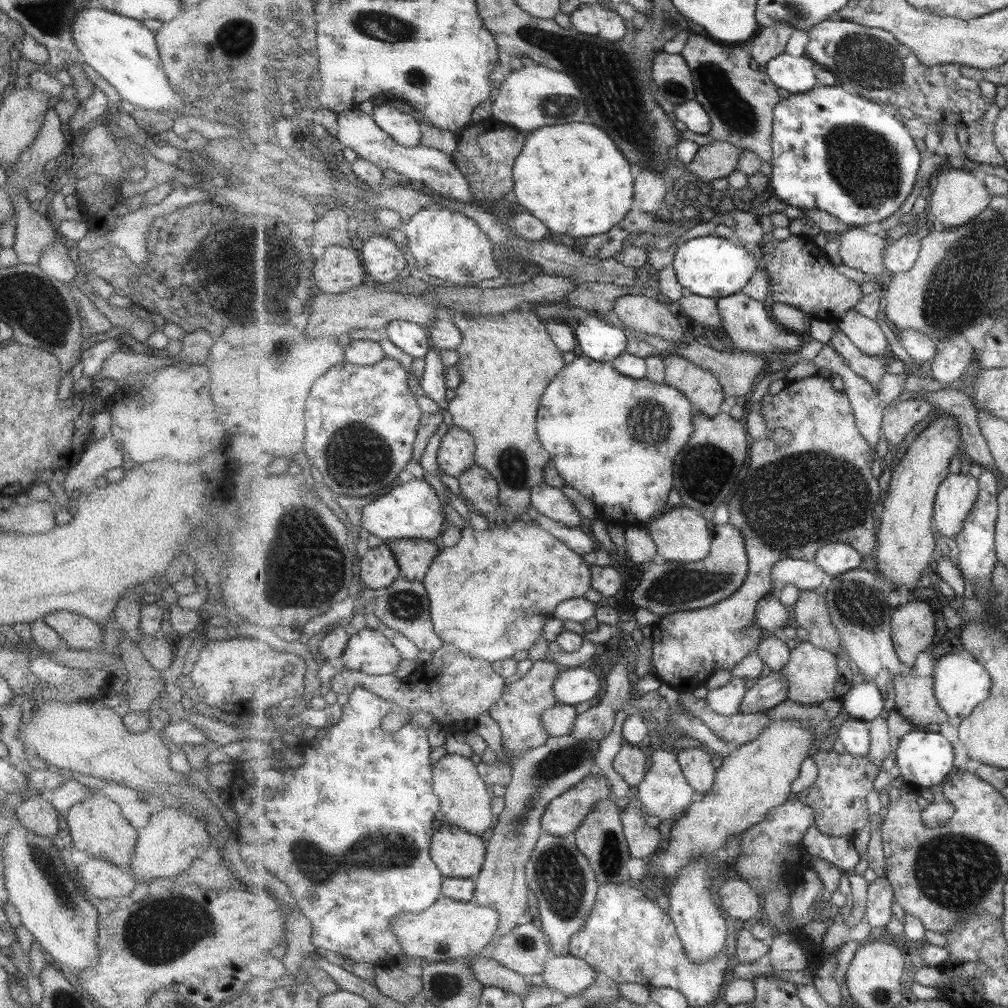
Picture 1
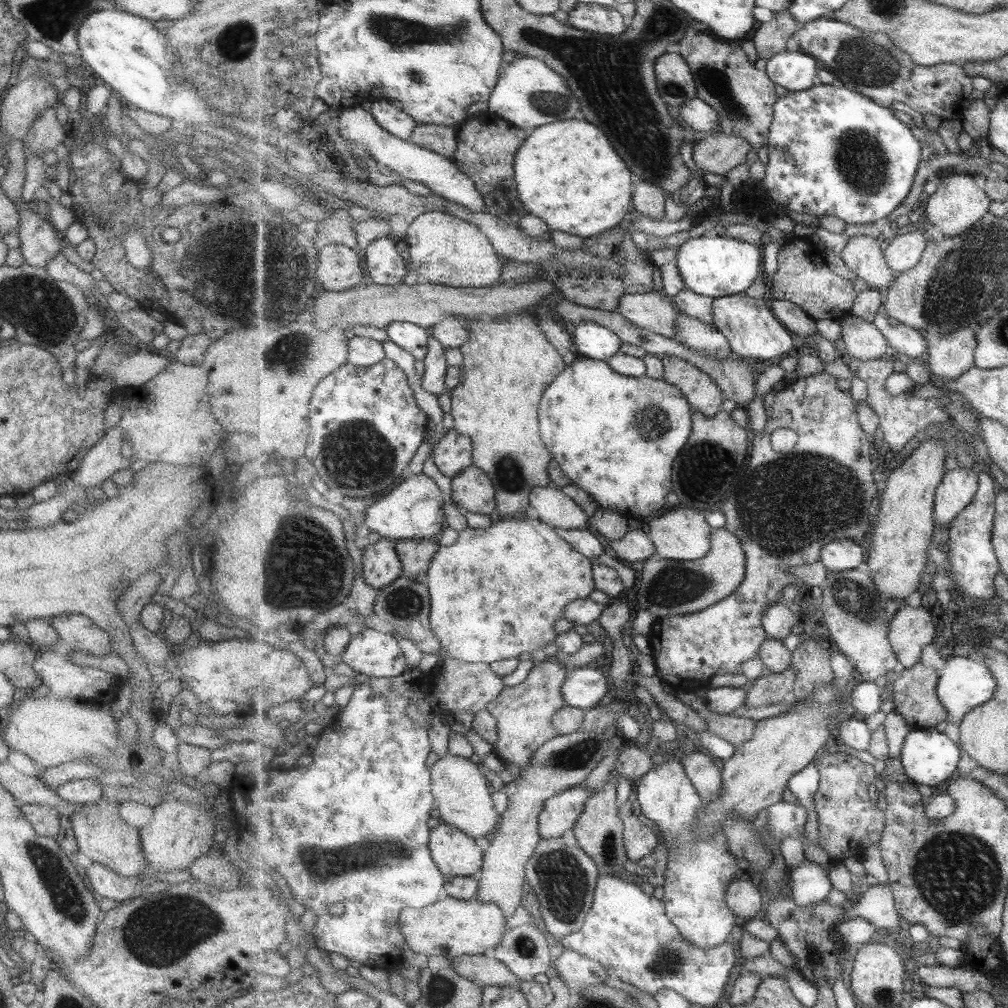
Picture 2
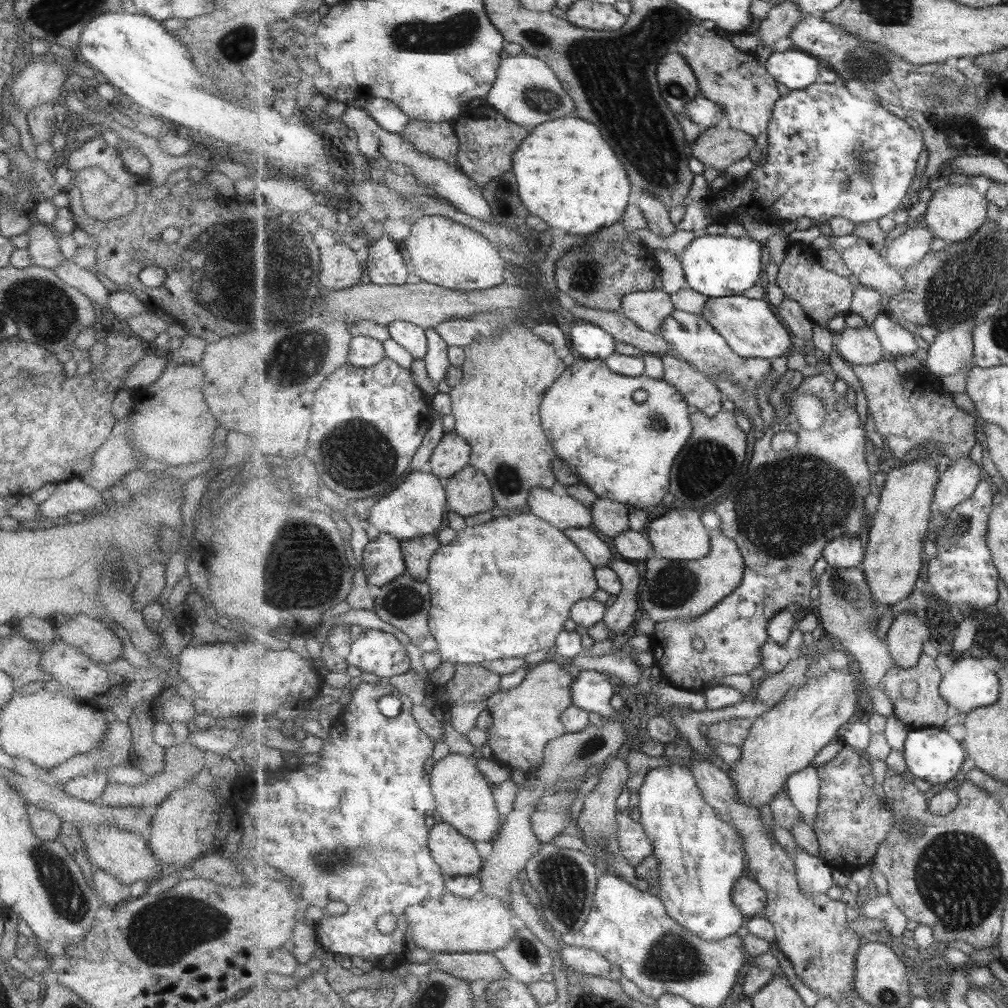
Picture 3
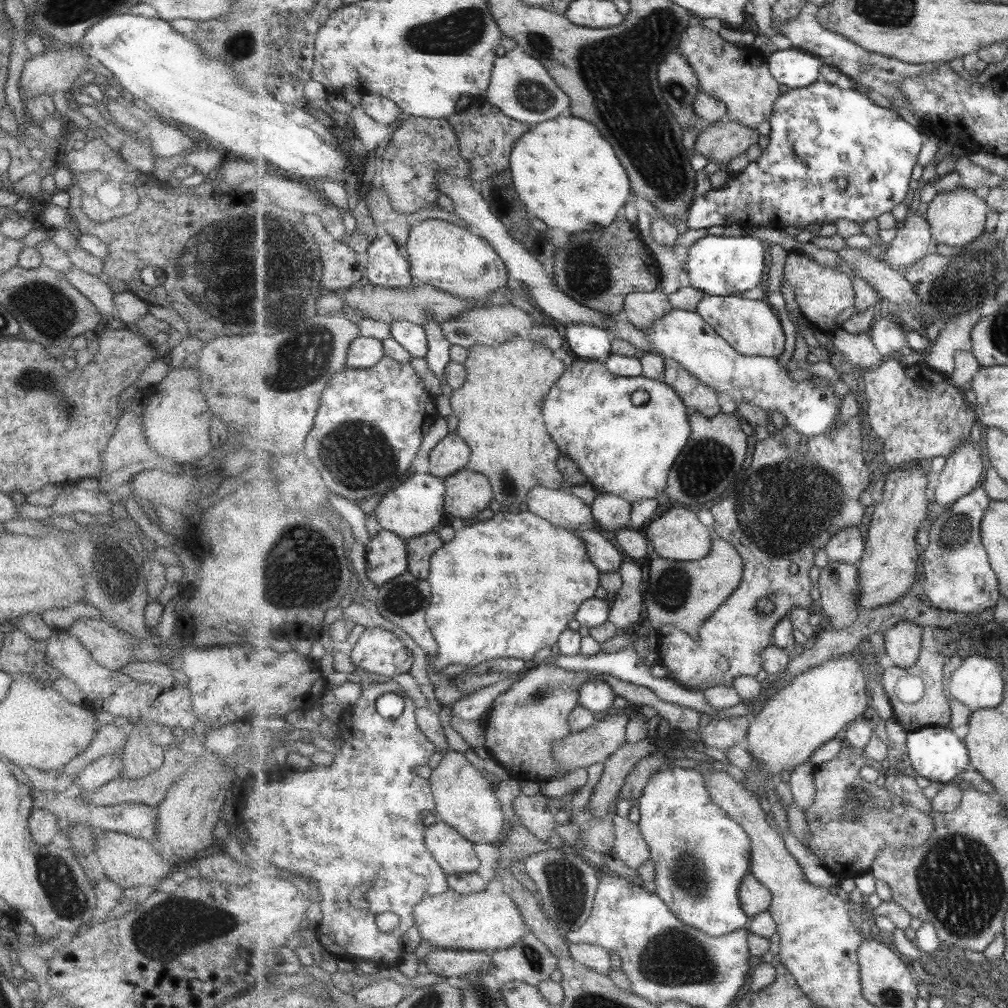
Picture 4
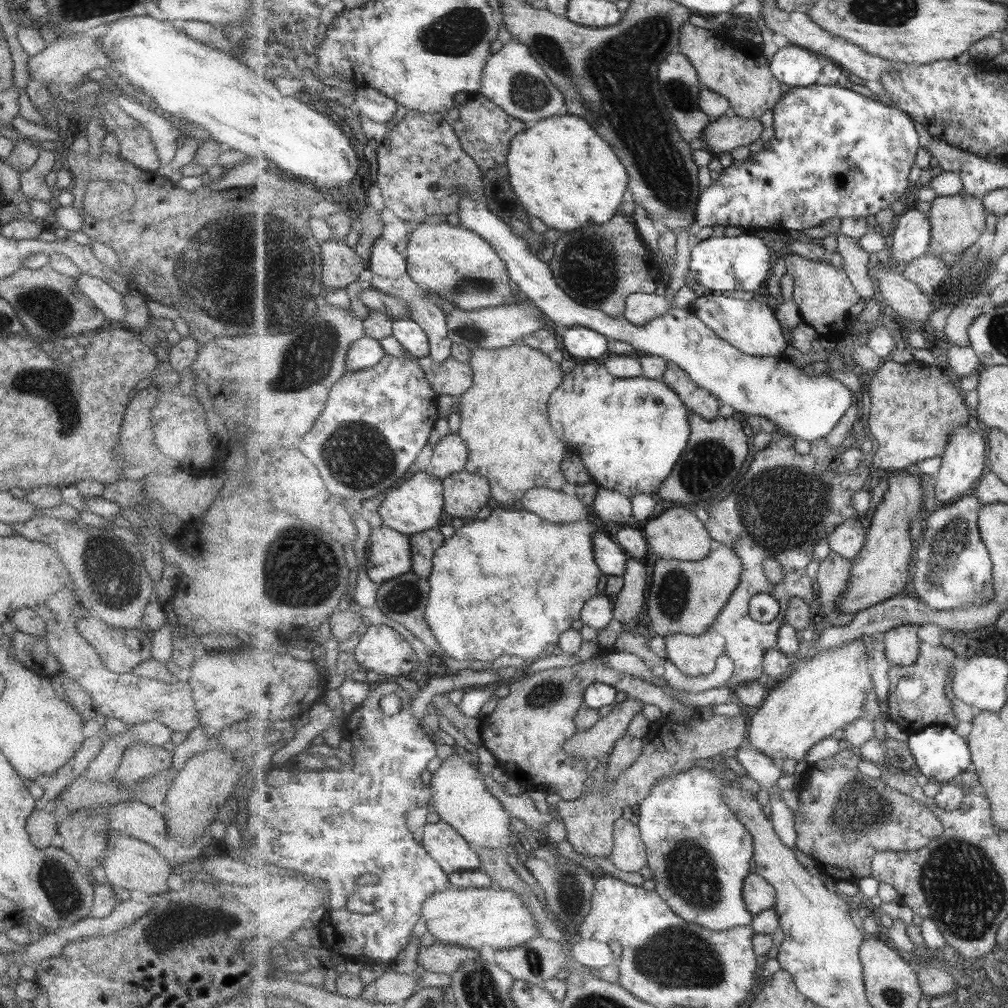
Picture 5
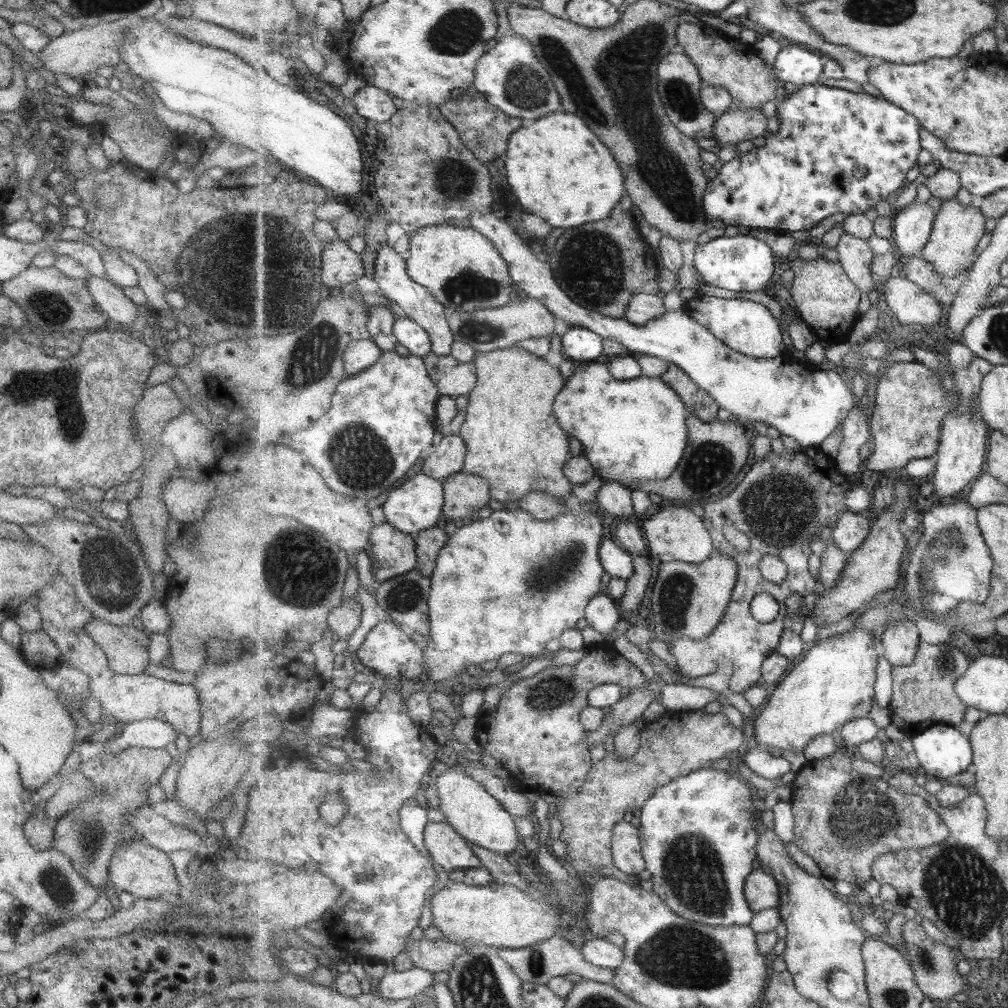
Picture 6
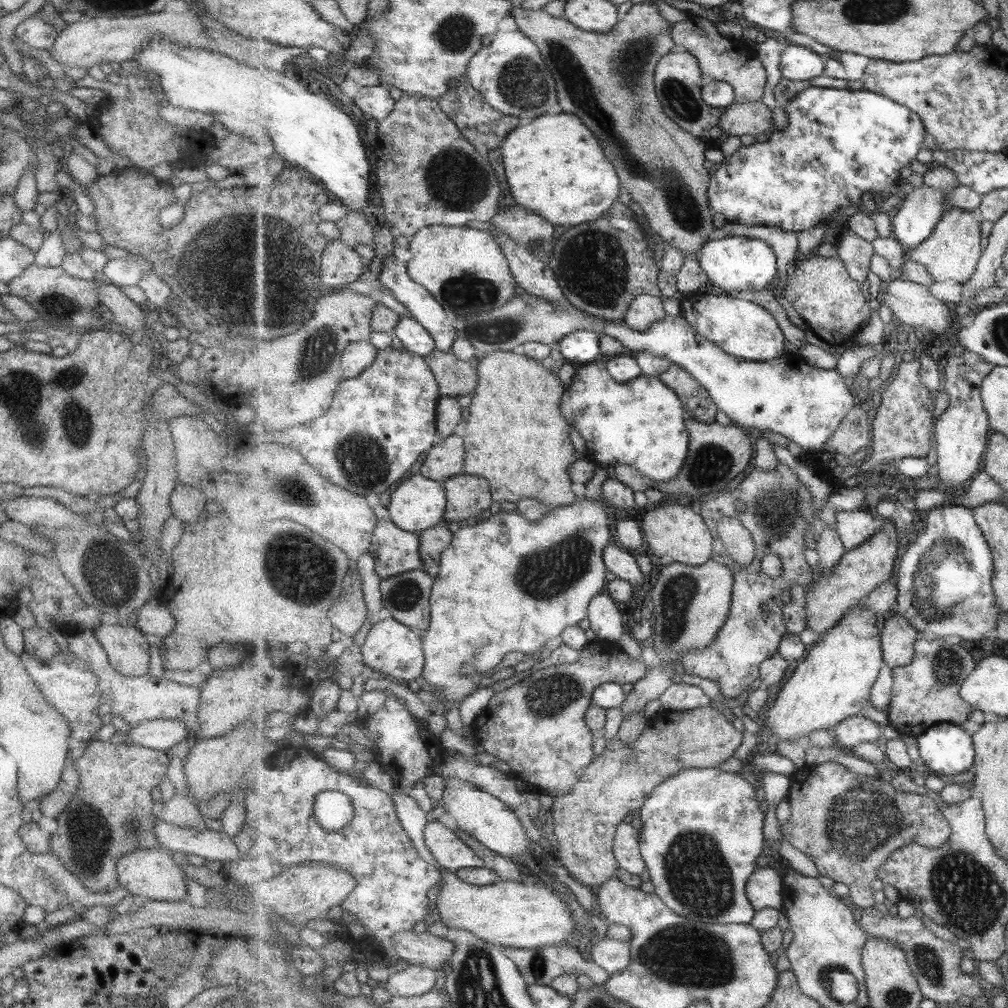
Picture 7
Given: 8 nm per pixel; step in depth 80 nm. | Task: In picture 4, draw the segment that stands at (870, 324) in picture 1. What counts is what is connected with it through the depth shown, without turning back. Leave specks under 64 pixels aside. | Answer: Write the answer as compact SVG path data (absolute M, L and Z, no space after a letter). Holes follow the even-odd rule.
M839 329L833 333L833 336L832 348L850 360L850 368L871 369L881 366L887 361L887 358L877 350L869 331L849 334L849 332Z

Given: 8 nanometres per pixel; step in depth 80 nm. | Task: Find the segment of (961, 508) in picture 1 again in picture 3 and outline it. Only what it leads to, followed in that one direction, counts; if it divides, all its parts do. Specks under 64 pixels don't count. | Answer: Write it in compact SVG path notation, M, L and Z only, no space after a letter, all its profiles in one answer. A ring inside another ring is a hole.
M971 458L957 460L951 466L949 470L941 473L934 494L934 501L945 518L960 504L969 500L986 477L982 467Z

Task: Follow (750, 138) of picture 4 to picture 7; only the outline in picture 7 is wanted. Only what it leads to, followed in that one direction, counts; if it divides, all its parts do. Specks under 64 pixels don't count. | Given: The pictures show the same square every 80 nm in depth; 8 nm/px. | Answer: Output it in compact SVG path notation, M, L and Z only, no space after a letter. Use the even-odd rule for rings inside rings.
M762 100L747 104L735 103L722 116L720 127L727 136L757 136L773 129L775 113Z

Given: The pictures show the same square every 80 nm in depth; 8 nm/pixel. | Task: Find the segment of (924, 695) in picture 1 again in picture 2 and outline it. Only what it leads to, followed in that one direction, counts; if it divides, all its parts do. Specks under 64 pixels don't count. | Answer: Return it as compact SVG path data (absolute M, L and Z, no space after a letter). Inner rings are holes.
M919 661L914 667L905 668L902 672L887 674L894 686L896 711L907 719L913 730L935 727L949 719L949 712L938 697L940 672L937 668L923 666Z

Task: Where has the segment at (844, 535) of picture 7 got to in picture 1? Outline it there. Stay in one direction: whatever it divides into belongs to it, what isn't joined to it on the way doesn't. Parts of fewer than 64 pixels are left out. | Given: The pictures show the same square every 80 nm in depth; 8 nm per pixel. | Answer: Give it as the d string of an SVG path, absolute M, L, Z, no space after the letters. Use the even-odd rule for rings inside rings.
M837 542L829 543L819 549L815 561L830 579L844 572L861 568L863 555L850 544Z

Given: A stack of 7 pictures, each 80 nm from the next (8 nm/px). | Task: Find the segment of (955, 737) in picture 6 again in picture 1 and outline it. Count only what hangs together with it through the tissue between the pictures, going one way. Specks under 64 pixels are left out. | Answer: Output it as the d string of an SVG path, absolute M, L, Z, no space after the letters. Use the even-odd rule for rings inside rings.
M917 728L900 740L896 750L896 762L904 784L911 784L915 789L929 789L941 784L949 774L954 774L955 750L951 746L950 738L947 740L938 732Z

